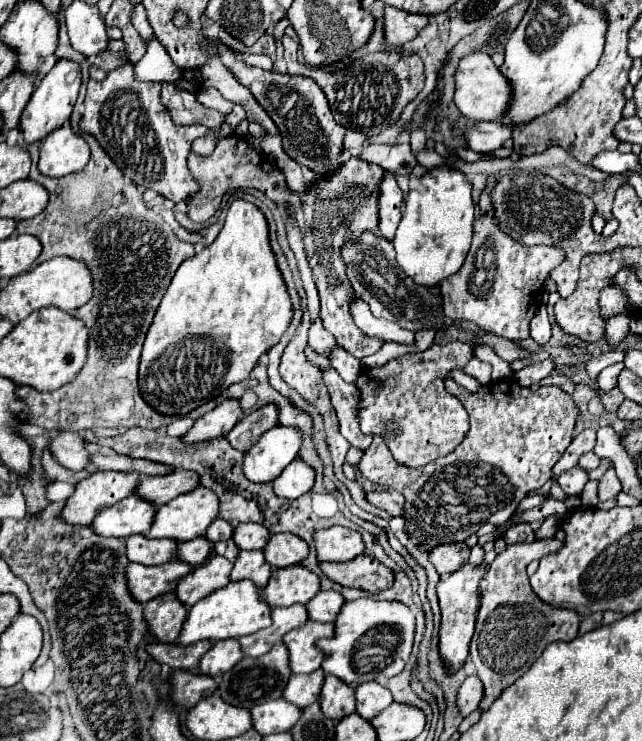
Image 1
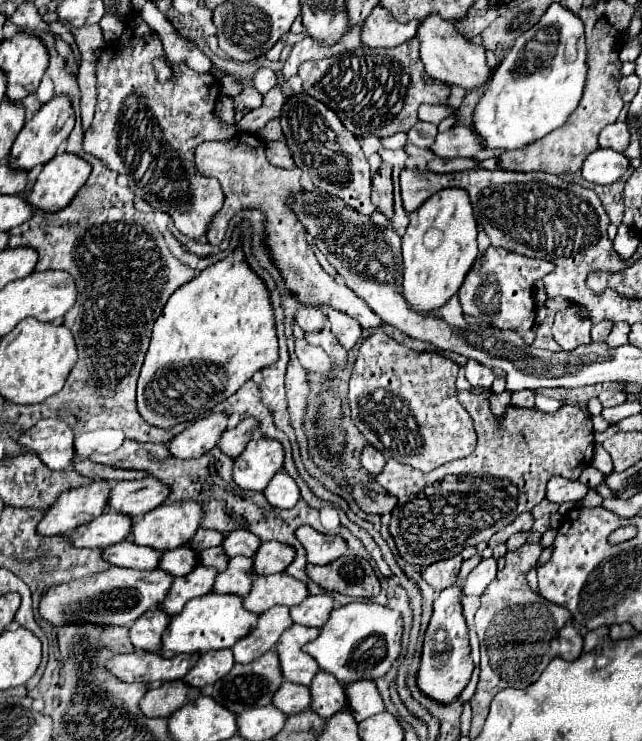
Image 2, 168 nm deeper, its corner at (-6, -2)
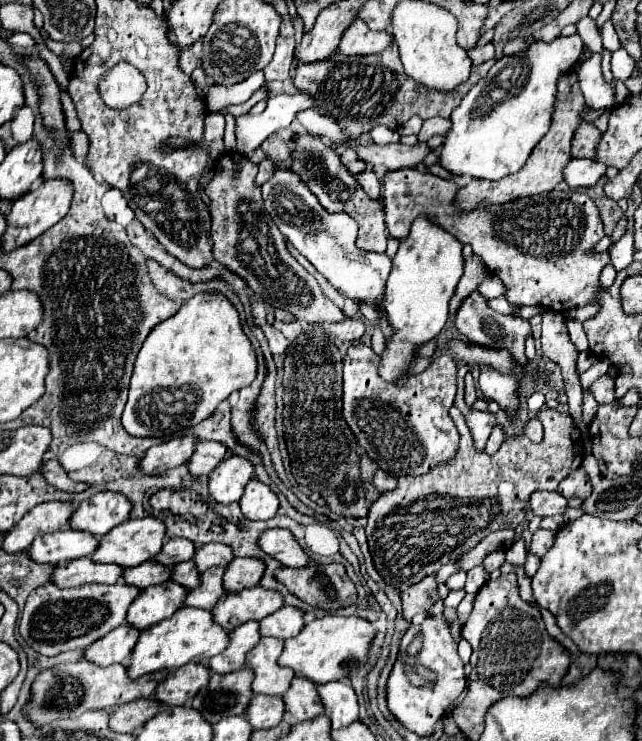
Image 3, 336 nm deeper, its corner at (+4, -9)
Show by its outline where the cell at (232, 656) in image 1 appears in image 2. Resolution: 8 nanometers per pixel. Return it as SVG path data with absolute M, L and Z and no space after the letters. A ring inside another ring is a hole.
M215 650L215 652L207 652L201 654L199 662L195 664L195 668L189 670L189 674L183 678L189 686L197 686L203 688L207 684L215 684L219 678L227 676L229 670L233 668L235 660L231 650Z

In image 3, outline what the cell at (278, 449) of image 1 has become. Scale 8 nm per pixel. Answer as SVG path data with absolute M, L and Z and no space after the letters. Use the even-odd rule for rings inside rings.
M231 455L209 473L209 495L221 505L229 505L241 499L249 479L253 479L253 465L243 457Z

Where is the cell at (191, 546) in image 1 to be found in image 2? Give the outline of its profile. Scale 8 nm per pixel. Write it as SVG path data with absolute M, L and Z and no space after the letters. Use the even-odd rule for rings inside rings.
M179 546L175 550L163 552L159 562L161 570L167 570L169 574L175 576L187 576L195 566L197 566L197 552L191 550L189 546Z

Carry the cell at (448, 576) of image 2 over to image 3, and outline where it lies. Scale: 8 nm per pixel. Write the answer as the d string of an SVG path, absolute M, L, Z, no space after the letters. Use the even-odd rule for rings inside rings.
M429 575L401 593L403 619L411 621L417 613L427 613L435 601L437 601L437 581L433 575Z

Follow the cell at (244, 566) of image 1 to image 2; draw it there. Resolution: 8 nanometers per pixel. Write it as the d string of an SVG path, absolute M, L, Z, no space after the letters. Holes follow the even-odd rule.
M235 556L229 562L229 568L215 578L213 590L219 594L241 594L247 596L251 590L251 582L257 578L253 570L253 558Z

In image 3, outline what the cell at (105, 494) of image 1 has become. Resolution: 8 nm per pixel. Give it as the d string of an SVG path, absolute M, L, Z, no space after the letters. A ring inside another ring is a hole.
M61 501L41 503L33 507L21 521L13 525L13 529L9 529L9 533L5 533L1 545L3 551L21 553L31 545L31 541L37 535L69 529L69 517L73 509L75 509L73 503L61 503Z

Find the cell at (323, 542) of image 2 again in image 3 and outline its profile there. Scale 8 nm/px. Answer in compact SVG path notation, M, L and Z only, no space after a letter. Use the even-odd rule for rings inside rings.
M267 529L257 539L257 545L267 555L277 559L285 567L305 567L309 563L307 553L299 547L299 543L291 535L291 531L285 531L285 529Z

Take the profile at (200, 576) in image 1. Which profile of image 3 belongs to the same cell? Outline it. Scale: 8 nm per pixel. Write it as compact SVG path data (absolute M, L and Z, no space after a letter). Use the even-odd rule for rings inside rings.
M167 581L141 591L141 597L127 609L127 623L137 631L143 631L167 617L171 617L185 601L187 589Z

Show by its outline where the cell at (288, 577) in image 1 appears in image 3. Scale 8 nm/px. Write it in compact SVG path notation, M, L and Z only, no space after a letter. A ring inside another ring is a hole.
M257 585L239 593L227 593L221 597L221 601L217 601L211 613L217 625L221 625L225 631L233 631L245 621L261 621L279 607L283 607L283 597L277 591L269 591Z

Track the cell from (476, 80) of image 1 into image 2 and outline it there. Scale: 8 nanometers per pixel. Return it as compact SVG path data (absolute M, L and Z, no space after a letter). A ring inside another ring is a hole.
M431 14L419 24L417 38L421 40L421 60L425 64L425 70L431 78L441 80L445 84L457 84L465 90L479 90L485 88L487 82L491 82L491 68L485 60L483 46L477 46L469 40L465 40L453 26L453 22L443 20L437 14Z

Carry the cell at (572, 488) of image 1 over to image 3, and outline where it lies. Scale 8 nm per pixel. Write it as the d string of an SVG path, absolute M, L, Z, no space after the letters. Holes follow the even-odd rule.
M535 491L529 499L529 509L537 517L549 517L563 513L567 507L567 499L557 491Z

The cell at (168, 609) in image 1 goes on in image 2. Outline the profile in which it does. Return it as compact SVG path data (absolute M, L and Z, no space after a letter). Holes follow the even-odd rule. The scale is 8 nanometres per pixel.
M161 608L147 610L141 618L131 624L131 642L139 650L159 652L163 644L163 634L167 632L171 616L165 614Z

